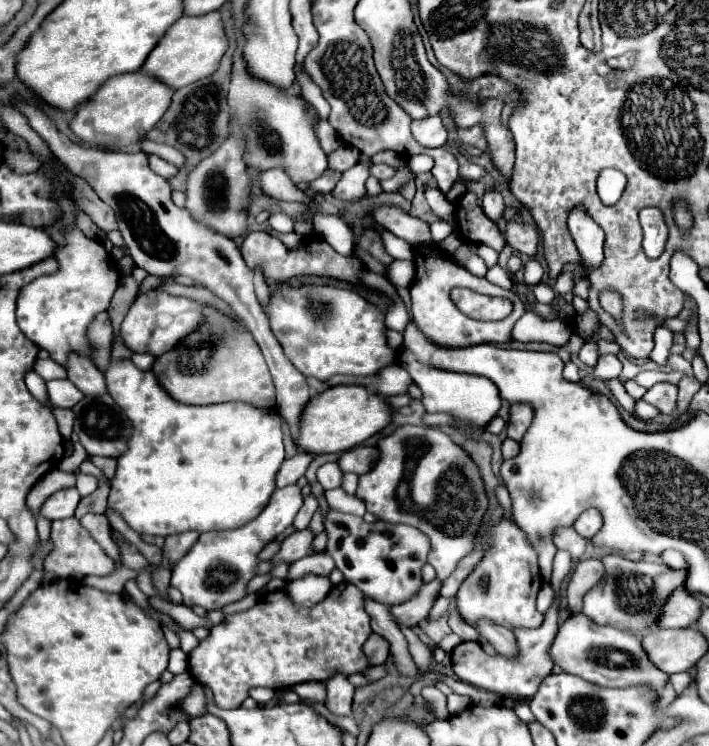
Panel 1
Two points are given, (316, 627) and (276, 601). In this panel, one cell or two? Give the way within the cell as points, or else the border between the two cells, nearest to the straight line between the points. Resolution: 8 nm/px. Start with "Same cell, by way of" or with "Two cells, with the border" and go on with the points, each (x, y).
Same cell, by way of (294, 623)

